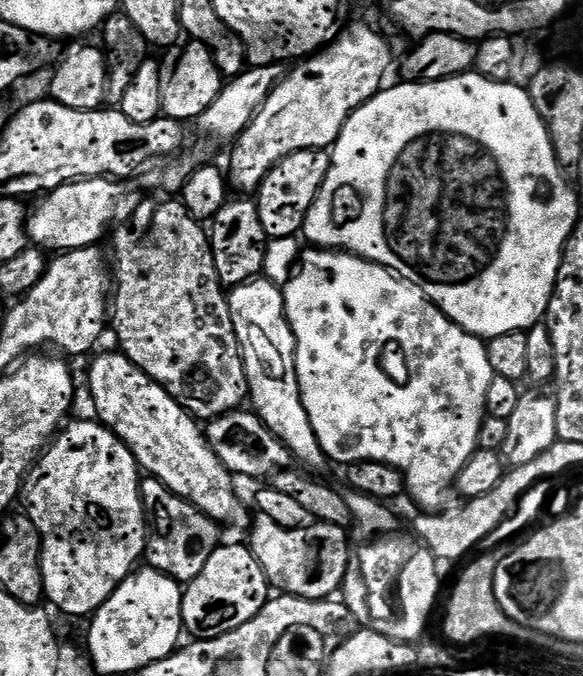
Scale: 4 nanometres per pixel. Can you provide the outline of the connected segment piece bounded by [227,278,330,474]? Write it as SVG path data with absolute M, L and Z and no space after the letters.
M263 278L247 280L245 284L235 285L227 298L234 334L244 355L251 411L292 451L293 459L299 465L320 474L324 467L329 467L330 461L318 442L318 434L314 434L314 426L310 426L306 406L302 406L296 373L296 339L286 318L281 285Z

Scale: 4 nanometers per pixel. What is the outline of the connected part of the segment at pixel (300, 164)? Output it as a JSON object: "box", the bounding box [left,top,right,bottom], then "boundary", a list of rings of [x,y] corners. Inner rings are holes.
{"box":[254,148,332,240],"boundary":[[[311,148],[282,158],[273,166],[270,174],[266,174],[254,199],[258,206],[258,218],[262,218],[262,230],[266,230],[269,238],[277,240],[296,236],[303,229],[310,206],[314,206],[331,165],[332,158],[327,151]]]}

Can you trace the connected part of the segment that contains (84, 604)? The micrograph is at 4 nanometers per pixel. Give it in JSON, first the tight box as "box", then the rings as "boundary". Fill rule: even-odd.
{"box":[26,419,150,618],"boundary":[[[95,419],[74,420],[59,429],[58,435],[27,473],[26,514],[40,535],[40,569],[47,603],[52,603],[68,616],[88,618],[141,563],[150,532],[146,527],[144,499],[140,496],[142,469],[134,454],[109,428]]]}

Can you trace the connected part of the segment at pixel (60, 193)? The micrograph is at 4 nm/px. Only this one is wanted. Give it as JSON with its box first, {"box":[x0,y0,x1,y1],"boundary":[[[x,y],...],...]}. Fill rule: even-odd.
{"box":[27,176,120,254],"boundary":[[[89,176],[86,180],[71,180],[47,193],[41,199],[44,201],[27,213],[29,241],[44,250],[53,248],[56,254],[99,245],[120,204],[120,188],[116,184],[119,183],[115,179],[106,176]]]}

